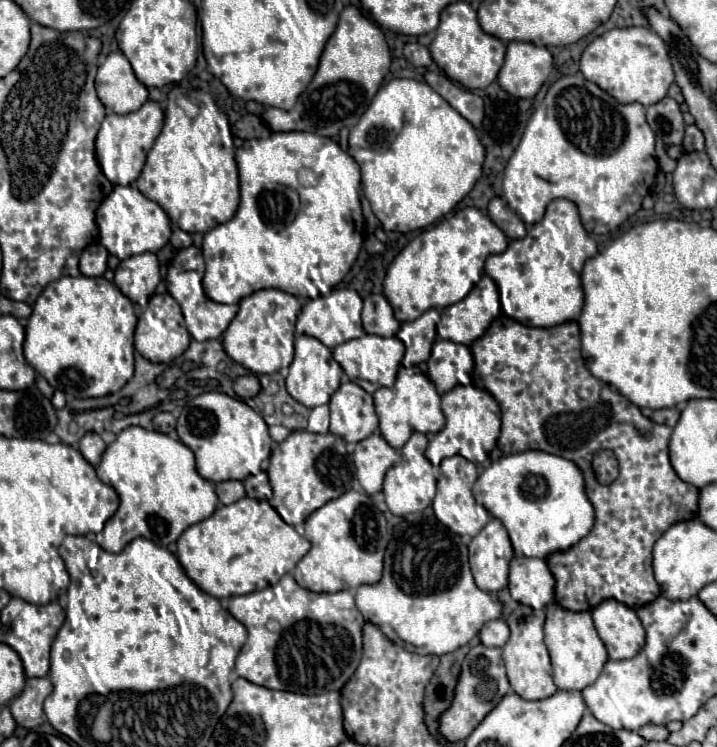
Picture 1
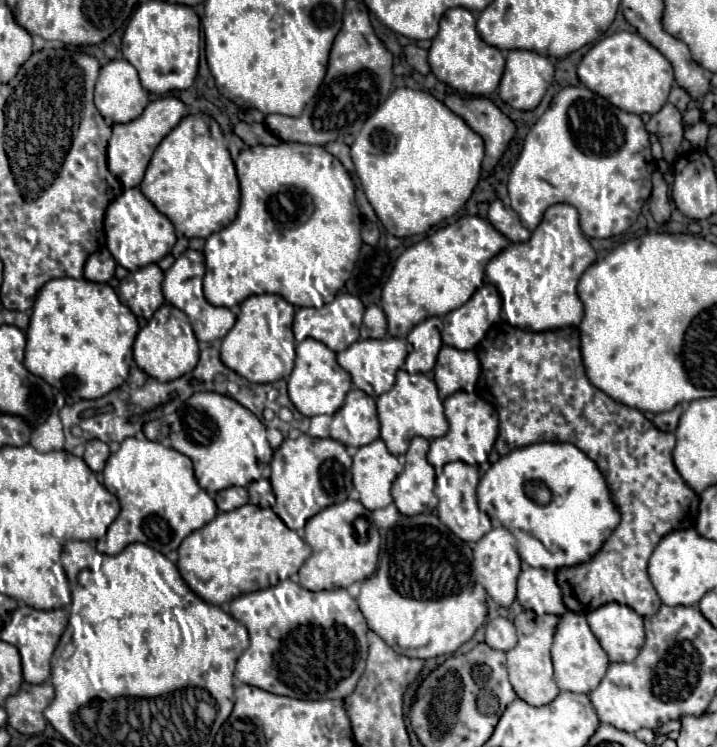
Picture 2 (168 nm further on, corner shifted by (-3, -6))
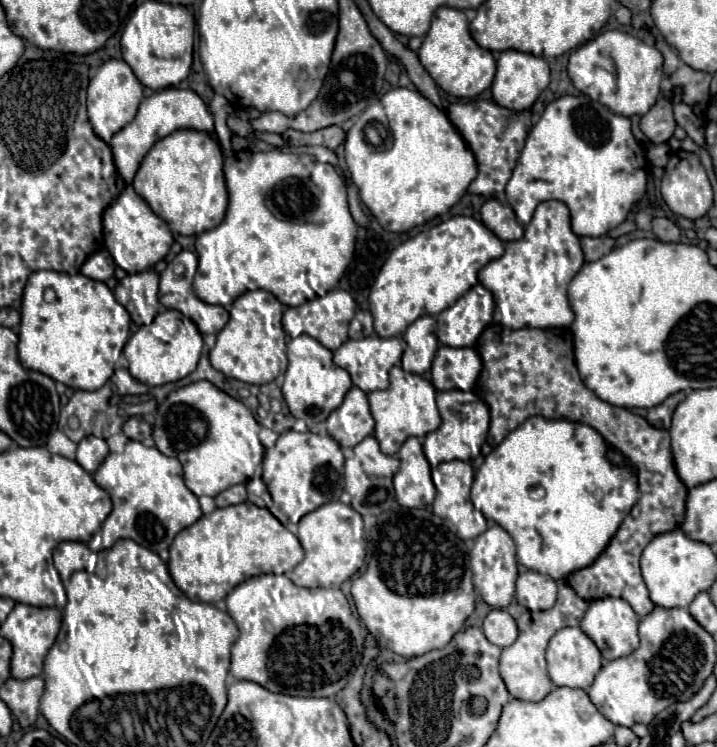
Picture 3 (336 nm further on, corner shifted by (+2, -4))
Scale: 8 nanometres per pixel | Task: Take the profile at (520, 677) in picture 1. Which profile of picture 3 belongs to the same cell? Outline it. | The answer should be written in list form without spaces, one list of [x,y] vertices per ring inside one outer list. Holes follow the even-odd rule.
[[[559,580],[559,598],[557,598],[557,604],[549,612],[541,612],[539,616],[525,612],[517,618],[519,636],[511,646],[503,648],[501,662],[499,662],[499,674],[505,680],[507,690],[515,698],[527,700],[527,702],[539,702],[551,692],[553,682],[547,676],[547,664],[545,664],[547,642],[557,630],[561,630],[565,626],[579,626],[587,608],[589,608],[589,604],[583,598],[579,598],[569,584],[563,584],[563,580]]]

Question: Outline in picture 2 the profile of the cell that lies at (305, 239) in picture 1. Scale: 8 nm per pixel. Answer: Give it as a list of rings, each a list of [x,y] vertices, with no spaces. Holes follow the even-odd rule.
[[[282,142],[278,146],[250,146],[242,150],[240,156],[236,158],[236,172],[240,180],[241,193],[238,218],[220,230],[218,234],[212,234],[206,239],[204,245],[206,272],[203,278],[203,291],[205,298],[208,298],[210,304],[224,306],[224,308],[236,308],[248,296],[262,294],[262,292],[280,294],[282,298],[286,298],[290,304],[298,308],[302,306],[321,308],[326,302],[330,302],[336,296],[336,292],[352,276],[354,264],[358,260],[362,247],[362,236],[360,236],[362,216],[360,216],[358,206],[354,204],[356,202],[355,186],[346,168],[340,164],[336,156],[328,154],[322,146]],[[290,190],[294,192],[290,194],[294,202],[312,202],[314,214],[300,228],[280,230],[276,222],[272,220],[267,204],[274,202],[278,194],[284,194]]]

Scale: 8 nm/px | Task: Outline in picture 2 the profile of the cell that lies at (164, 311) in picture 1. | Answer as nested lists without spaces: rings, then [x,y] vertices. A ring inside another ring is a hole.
[[[164,304],[160,310],[156,310],[152,320],[140,329],[134,342],[136,364],[140,366],[140,370],[156,378],[158,382],[170,382],[172,378],[180,378],[188,374],[188,370],[196,368],[198,356],[200,356],[200,348],[188,316],[170,304]]]

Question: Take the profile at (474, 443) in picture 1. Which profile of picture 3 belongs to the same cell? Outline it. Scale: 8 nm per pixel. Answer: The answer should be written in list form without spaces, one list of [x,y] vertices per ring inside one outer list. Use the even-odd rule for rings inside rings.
[[[451,390],[451,392],[437,394],[437,408],[439,408],[443,422],[435,432],[427,434],[423,440],[423,452],[431,468],[437,468],[441,462],[449,462],[449,460],[469,462],[477,458],[487,438],[487,430],[489,430],[487,404],[473,391]]]

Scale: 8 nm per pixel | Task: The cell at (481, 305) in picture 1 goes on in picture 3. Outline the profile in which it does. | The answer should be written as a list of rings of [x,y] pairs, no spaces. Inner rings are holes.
[[[477,284],[437,316],[435,334],[439,343],[453,348],[473,346],[483,328],[492,323],[493,311],[491,292]]]

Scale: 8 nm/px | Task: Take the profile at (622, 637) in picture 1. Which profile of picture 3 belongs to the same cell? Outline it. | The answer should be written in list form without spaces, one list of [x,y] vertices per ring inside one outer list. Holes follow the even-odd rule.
[[[603,598],[603,600],[591,602],[589,610],[581,620],[581,630],[597,644],[605,660],[623,658],[639,646],[637,626],[639,626],[639,616],[633,612],[633,608],[625,600],[619,600],[619,598]]]

